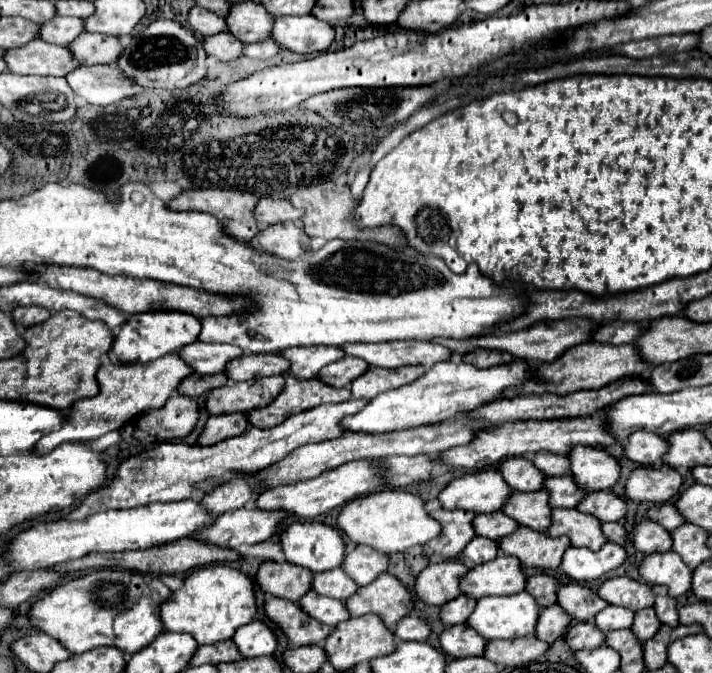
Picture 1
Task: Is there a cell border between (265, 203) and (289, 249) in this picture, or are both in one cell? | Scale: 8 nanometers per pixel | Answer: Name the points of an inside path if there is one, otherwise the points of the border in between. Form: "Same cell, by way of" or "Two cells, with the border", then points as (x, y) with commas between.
Two cells, with the border (260, 229), (264, 229), (268, 226), (279, 224), (282, 222), (292, 221), (295, 223), (300, 223)

